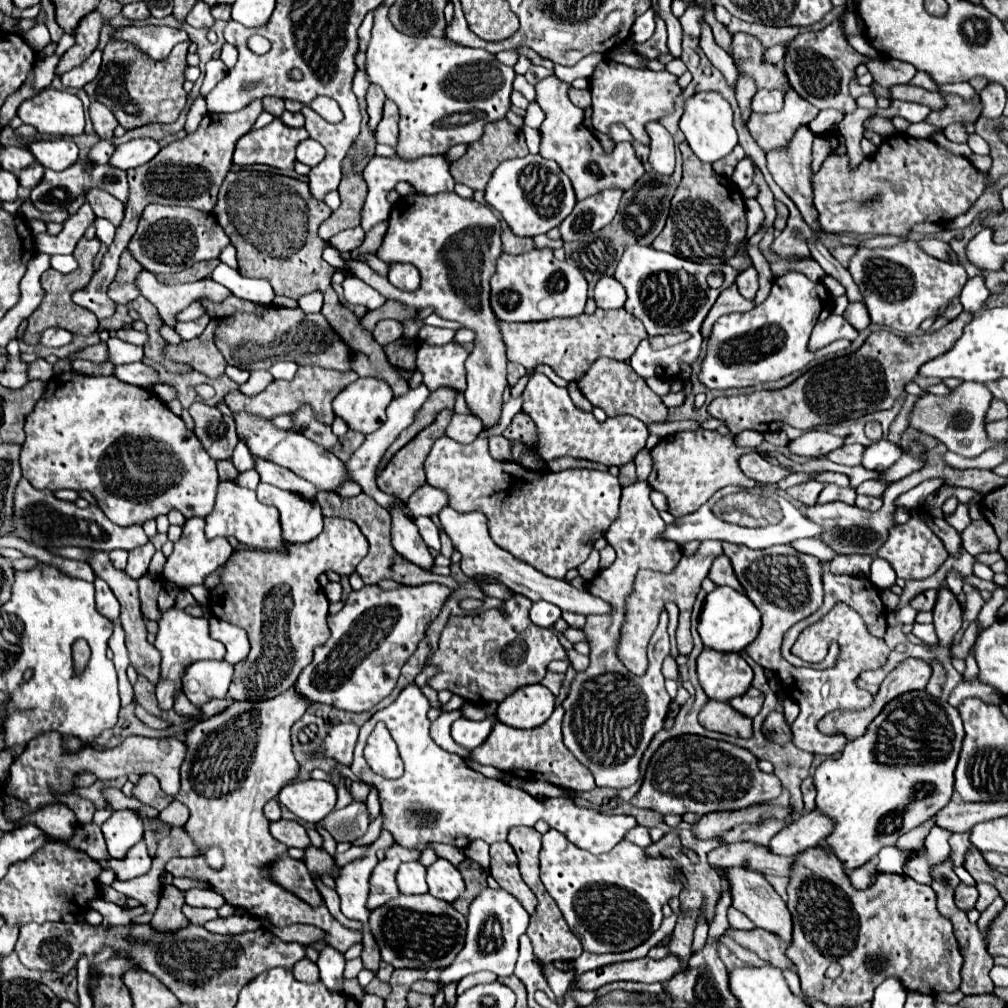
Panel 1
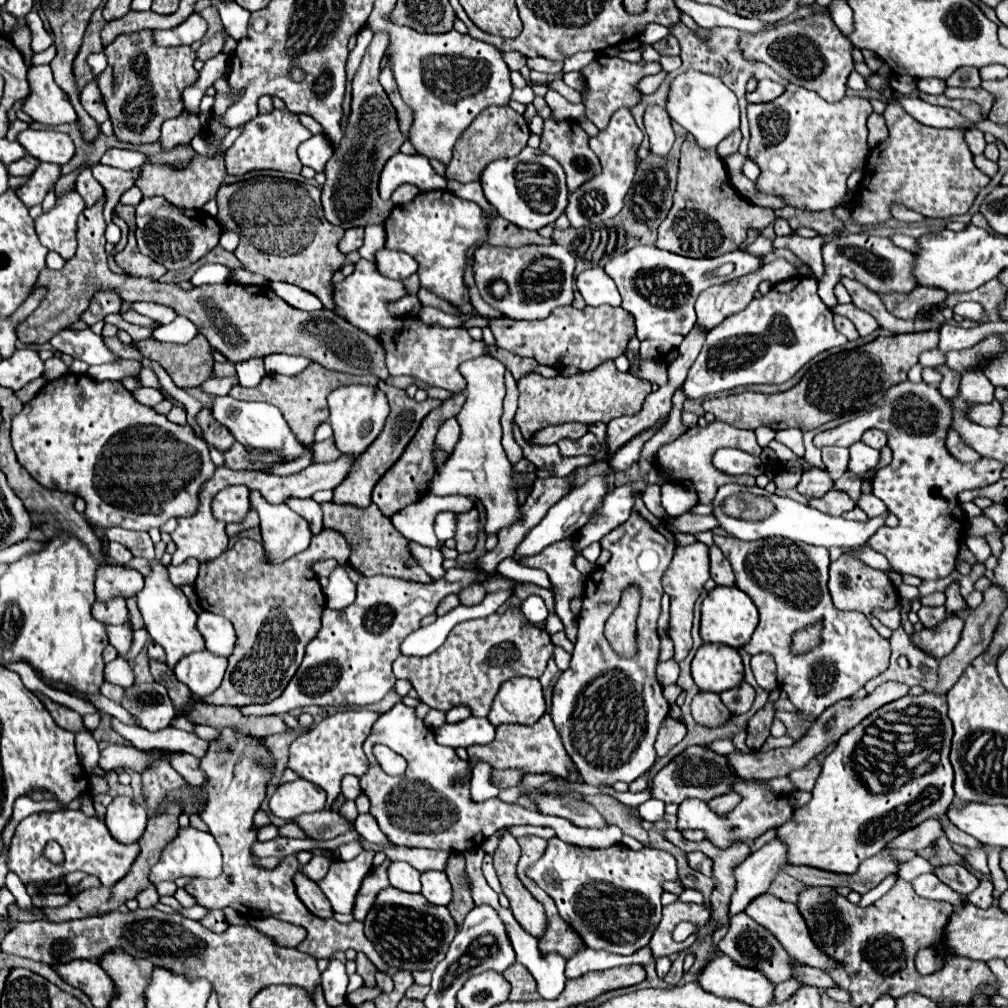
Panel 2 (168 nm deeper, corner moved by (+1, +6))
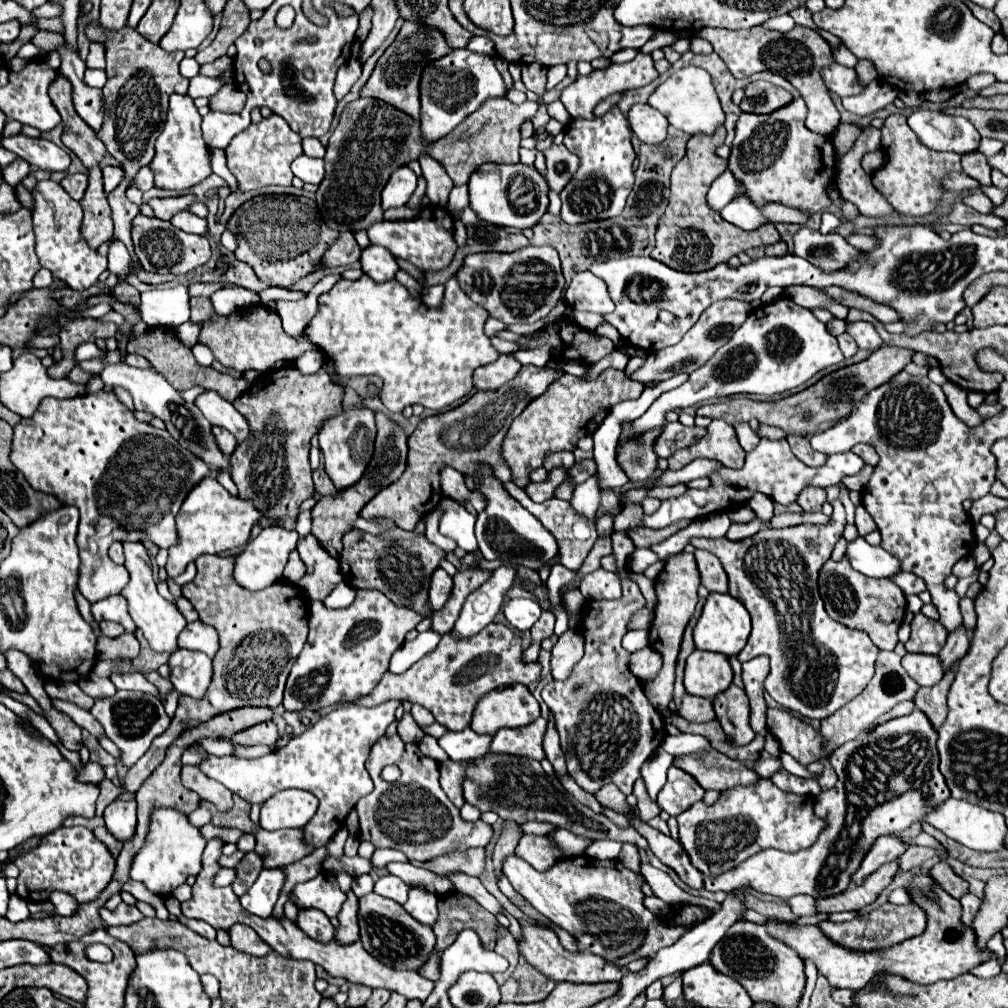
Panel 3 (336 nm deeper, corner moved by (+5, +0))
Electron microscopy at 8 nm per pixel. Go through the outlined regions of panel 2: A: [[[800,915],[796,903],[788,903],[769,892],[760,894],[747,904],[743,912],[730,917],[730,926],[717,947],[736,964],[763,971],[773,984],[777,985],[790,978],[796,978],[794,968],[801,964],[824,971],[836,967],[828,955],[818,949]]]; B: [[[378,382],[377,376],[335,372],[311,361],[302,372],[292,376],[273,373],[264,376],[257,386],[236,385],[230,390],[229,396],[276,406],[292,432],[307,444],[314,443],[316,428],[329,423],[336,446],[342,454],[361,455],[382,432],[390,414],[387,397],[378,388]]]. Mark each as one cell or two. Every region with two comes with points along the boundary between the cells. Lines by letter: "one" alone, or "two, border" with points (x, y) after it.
A: two, border (743, 912), (763, 925), (780, 945), (801, 963)
B: two, border (376, 385), (350, 383), (338, 386), (326, 398), (329, 411), (327, 422)

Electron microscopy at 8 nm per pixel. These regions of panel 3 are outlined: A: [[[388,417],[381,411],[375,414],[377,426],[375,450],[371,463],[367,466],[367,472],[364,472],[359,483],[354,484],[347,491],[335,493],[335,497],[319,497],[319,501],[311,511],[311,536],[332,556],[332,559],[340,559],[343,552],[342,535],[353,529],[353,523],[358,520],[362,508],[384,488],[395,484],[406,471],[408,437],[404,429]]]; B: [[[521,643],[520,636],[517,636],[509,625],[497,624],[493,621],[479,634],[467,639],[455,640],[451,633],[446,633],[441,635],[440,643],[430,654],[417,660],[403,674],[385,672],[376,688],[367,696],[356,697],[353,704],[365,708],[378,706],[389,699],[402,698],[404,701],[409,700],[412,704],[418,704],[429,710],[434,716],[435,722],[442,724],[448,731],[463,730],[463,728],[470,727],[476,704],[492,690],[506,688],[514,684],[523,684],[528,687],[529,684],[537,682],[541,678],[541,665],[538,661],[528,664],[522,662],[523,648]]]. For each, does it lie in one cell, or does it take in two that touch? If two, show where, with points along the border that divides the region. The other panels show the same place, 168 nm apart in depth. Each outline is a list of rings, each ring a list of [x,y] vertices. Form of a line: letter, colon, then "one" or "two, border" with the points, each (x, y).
A: one
B: one

